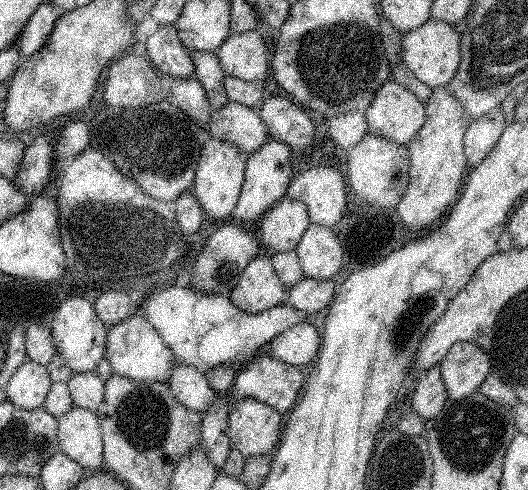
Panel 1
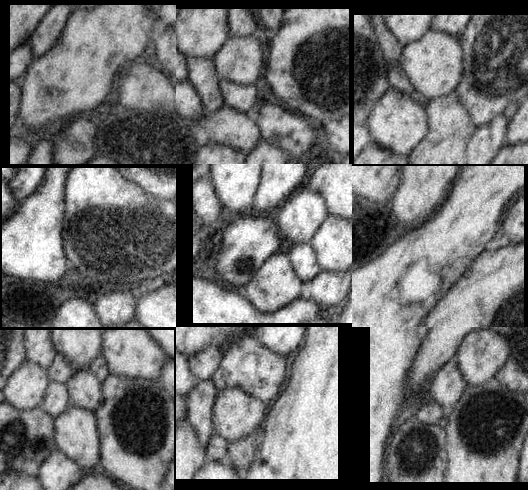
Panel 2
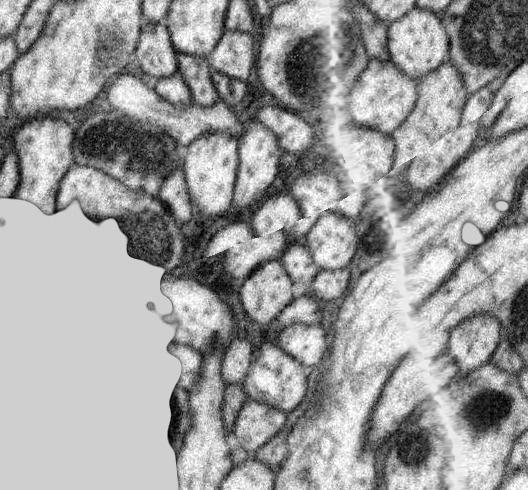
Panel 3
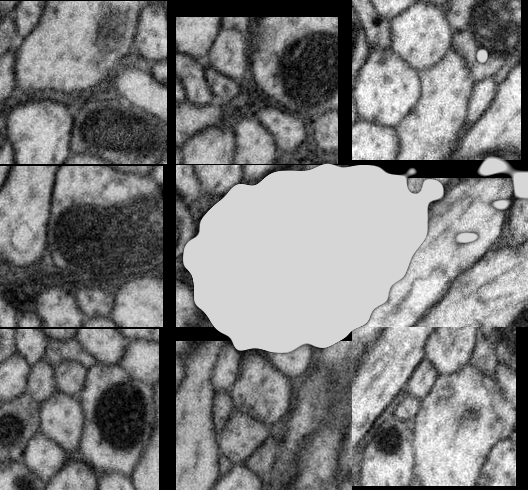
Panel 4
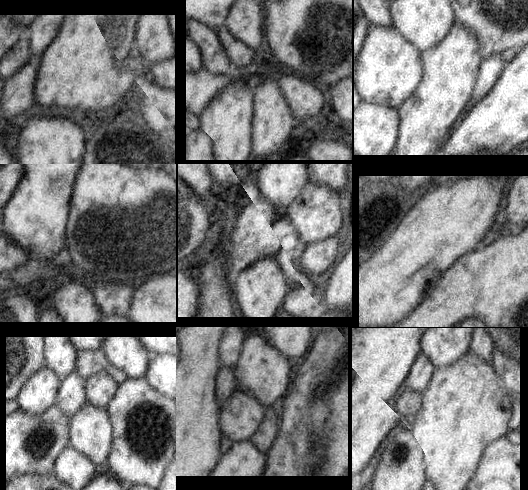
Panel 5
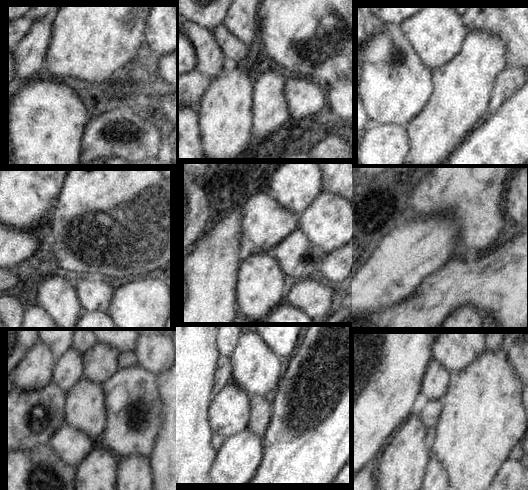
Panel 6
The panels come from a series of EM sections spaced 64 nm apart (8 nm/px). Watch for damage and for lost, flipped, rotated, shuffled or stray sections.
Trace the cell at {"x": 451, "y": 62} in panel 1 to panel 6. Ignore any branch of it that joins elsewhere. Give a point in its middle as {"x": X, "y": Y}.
{"x": 436, "y": 33}

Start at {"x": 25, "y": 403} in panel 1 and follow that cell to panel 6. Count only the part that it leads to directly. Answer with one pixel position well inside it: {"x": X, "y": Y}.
{"x": 36, "y": 370}

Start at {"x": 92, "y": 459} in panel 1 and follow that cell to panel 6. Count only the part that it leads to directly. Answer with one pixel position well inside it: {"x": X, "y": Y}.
{"x": 85, "y": 406}

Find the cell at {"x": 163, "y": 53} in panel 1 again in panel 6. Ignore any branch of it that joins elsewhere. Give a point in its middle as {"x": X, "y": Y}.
{"x": 164, "y": 34}

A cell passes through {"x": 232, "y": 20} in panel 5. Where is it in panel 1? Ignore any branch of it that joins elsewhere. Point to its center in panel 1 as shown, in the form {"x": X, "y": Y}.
{"x": 244, "y": 55}

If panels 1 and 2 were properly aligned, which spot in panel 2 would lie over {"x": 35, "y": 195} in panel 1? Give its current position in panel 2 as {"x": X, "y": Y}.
{"x": 37, "y": 199}

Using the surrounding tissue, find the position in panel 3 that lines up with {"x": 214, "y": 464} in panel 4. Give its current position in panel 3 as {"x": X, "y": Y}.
{"x": 226, "y": 451}

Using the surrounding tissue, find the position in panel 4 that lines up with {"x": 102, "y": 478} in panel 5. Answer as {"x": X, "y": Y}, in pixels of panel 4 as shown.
{"x": 73, "y": 461}

